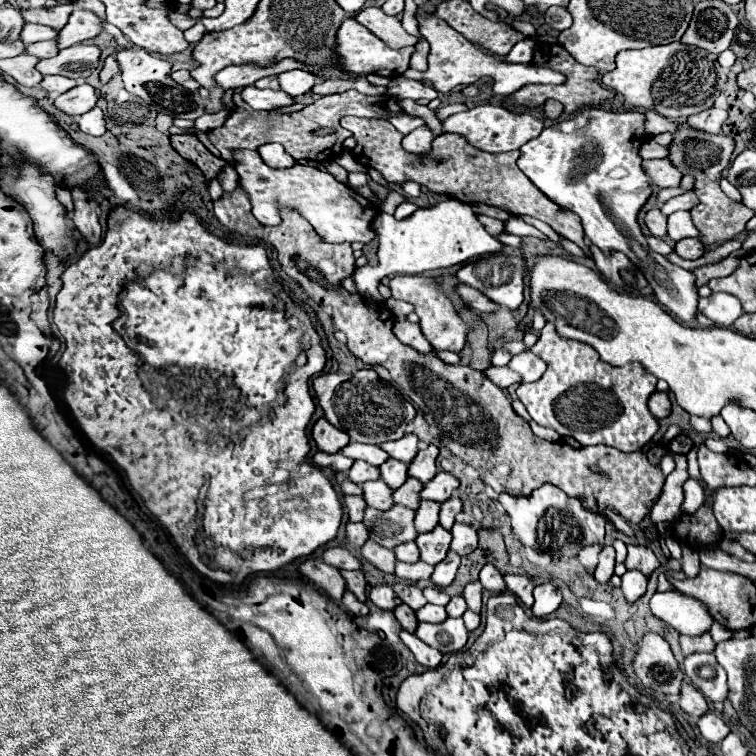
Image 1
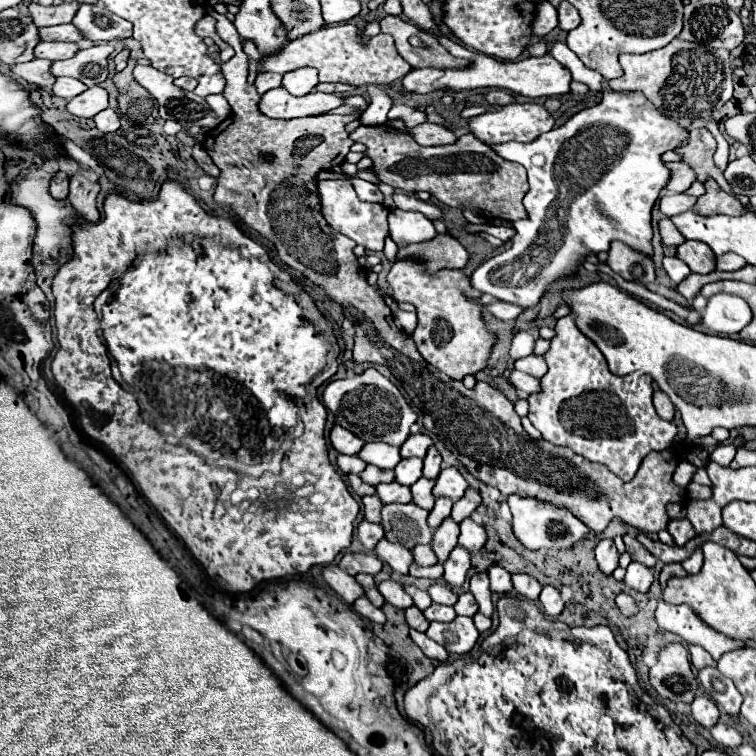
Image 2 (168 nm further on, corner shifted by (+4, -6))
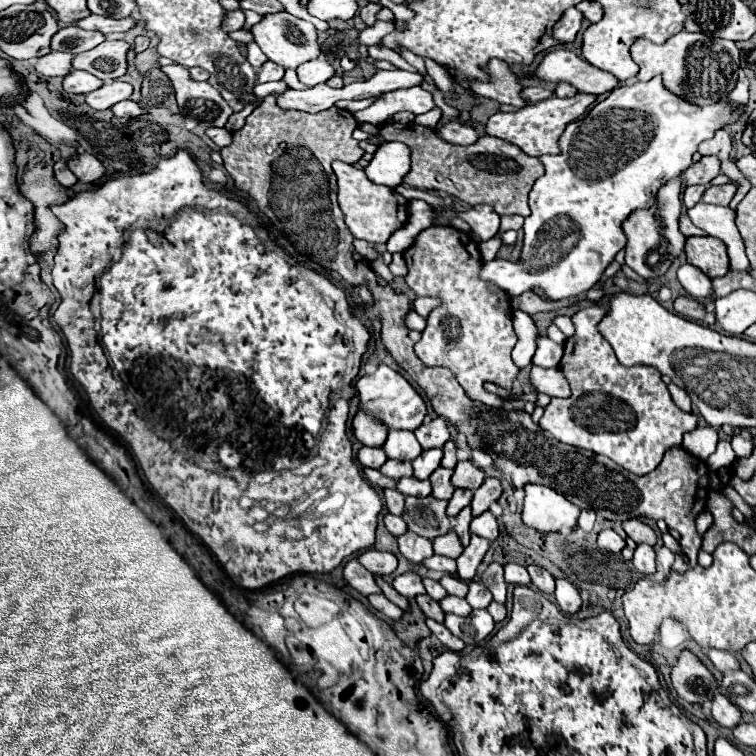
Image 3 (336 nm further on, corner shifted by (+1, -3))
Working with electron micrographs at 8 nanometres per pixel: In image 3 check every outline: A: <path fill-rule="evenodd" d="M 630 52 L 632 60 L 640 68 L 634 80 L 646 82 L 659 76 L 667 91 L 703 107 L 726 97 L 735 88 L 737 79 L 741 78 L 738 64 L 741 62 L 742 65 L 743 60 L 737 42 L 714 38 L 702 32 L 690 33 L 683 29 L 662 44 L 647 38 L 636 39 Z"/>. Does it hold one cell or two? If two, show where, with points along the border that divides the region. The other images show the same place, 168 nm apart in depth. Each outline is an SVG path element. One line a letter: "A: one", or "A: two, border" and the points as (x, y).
A: one

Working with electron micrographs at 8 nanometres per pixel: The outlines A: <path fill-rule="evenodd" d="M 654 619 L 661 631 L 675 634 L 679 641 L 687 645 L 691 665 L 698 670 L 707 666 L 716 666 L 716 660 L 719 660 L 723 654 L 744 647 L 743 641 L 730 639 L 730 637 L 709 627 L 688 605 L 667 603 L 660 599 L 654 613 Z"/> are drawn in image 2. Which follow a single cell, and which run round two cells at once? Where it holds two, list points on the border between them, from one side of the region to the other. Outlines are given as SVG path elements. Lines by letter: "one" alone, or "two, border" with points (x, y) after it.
A: two, border (687, 645), (689, 643), (699, 644), (716, 659)

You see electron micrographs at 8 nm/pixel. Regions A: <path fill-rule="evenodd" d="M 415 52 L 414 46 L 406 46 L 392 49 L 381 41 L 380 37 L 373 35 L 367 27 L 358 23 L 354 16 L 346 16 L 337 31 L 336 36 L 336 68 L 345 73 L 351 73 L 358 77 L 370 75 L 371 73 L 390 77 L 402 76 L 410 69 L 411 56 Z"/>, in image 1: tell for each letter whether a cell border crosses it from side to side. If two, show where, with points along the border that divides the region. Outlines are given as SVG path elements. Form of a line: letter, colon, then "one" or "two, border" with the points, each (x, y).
A: one

